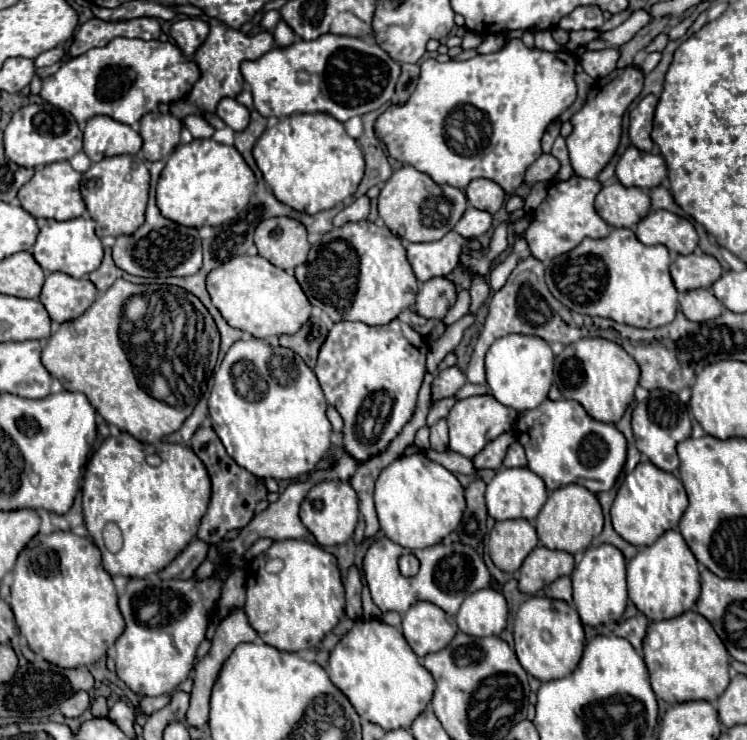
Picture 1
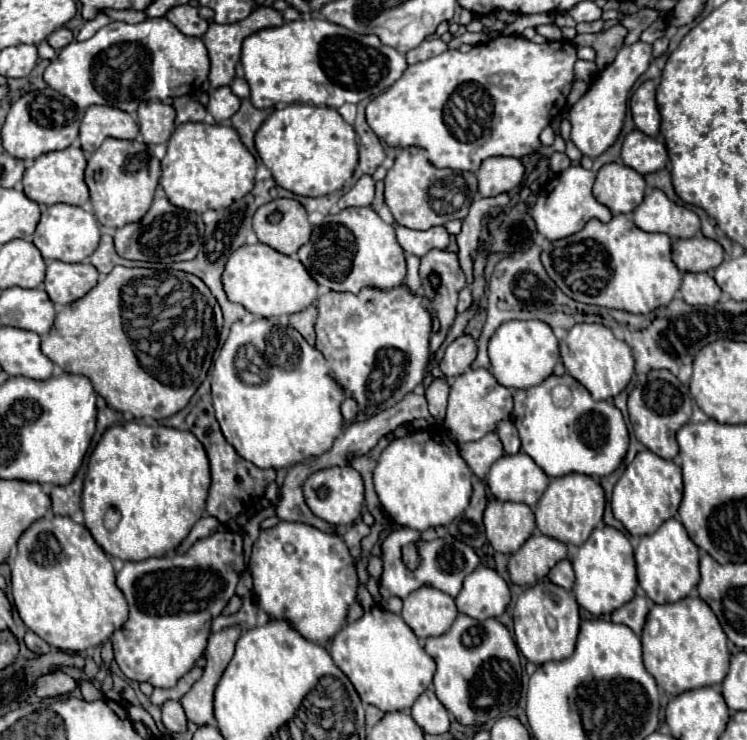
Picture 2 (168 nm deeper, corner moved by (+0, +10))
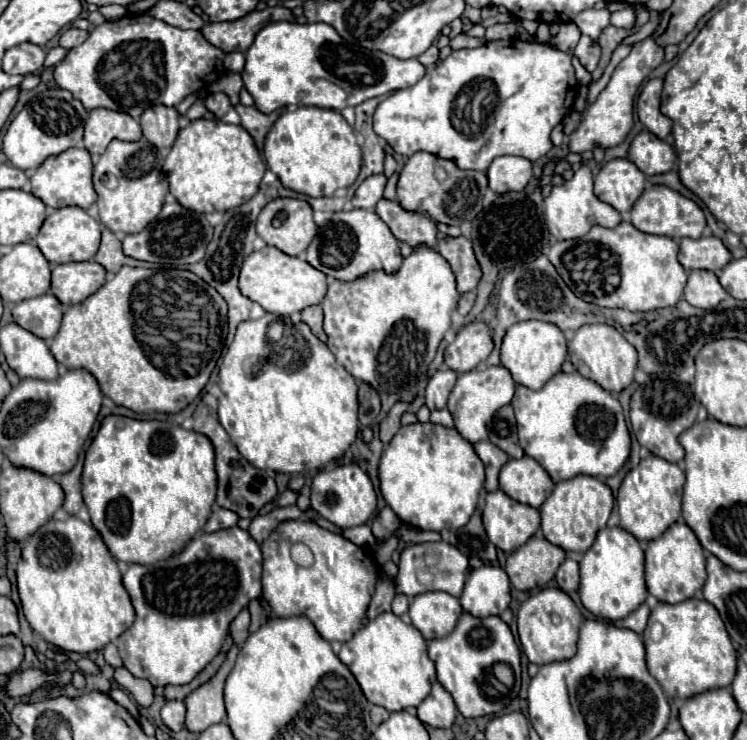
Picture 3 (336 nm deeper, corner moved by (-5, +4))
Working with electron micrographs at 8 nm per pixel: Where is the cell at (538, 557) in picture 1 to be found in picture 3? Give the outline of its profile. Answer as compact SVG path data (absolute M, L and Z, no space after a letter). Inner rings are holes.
M533 536L507 558L505 572L517 590L545 588L563 560L565 550L555 548L543 536Z

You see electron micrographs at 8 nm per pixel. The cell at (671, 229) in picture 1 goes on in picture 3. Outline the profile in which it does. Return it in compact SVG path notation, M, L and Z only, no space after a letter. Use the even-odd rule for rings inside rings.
M649 186L631 210L631 224L641 232L661 234L661 236L669 236L673 240L701 238L701 234L705 230L705 214L693 200L687 200L679 192L673 192L665 186Z

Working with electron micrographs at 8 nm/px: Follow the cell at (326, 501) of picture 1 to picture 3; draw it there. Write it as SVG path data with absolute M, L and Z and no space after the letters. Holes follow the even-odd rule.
M357 464L325 468L313 476L311 508L319 516L323 516L325 520L329 520L331 524L335 524L339 528L353 528L353 526L369 522L375 512L375 506L377 506L377 496L375 496L373 484L369 480L369 476Z

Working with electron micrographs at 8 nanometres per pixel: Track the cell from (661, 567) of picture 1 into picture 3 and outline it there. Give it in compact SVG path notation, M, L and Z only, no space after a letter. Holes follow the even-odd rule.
M679 520L663 536L657 540L651 540L645 550L645 582L649 594L653 594L659 602L665 604L679 604L683 600L689 600L695 596L697 590L707 580L705 572L705 554L697 540L697 536L691 532L691 528Z

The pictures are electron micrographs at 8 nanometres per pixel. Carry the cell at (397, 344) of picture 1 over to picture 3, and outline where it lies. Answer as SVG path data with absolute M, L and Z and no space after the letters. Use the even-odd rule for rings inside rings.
M417 248L397 274L387 276L385 272L369 272L353 282L329 284L329 292L321 302L325 322L323 330L327 334L327 348L335 354L337 362L355 378L369 384L377 392L411 392L417 380L427 372L435 358L437 346L445 332L451 328L451 314L457 308L459 294L455 290L455 276L451 266L439 252L429 248Z

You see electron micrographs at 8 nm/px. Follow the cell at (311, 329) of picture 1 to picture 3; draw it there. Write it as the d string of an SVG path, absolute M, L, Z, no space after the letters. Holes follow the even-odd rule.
M309 306L309 308L305 308L303 312L301 312L301 322L305 322L309 328L311 328L311 332L321 340L321 342L327 342L327 336L325 336L325 332L323 332L323 310L319 308L319 306Z

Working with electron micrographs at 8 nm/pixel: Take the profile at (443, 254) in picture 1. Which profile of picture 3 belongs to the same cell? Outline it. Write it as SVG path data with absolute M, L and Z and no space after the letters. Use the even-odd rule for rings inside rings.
M379 200L377 204L379 218L391 228L393 236L399 242L407 242L411 248L437 246L437 224L427 216L417 212L405 212L397 200Z

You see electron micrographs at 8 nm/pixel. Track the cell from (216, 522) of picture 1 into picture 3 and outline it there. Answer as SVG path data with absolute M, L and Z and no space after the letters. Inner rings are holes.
M203 394L203 398L199 400L199 404L193 412L193 420L195 420L193 430L199 434L205 434L211 440L211 444L215 446L215 470L217 478L219 478L219 488L217 488L216 494L217 504L221 508L233 510L239 518L257 516L257 512L267 502L275 500L275 496L277 496L275 480L267 472L257 470L253 464L243 460L243 456L239 456L235 444L231 442L231 438L227 436L227 432L223 430L223 426L217 420L217 400L211 394Z

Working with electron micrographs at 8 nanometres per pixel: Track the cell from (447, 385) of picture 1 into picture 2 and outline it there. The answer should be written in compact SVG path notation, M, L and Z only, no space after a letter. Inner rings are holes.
M470 334L458 336L448 348L444 358L440 360L440 370L444 376L458 376L470 368L470 364L476 358L476 340Z

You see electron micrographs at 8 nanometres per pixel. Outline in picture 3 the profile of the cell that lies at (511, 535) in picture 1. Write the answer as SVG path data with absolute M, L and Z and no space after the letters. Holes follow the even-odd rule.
M495 490L487 494L483 526L497 548L513 552L539 530L539 512L527 504L511 500L503 490Z

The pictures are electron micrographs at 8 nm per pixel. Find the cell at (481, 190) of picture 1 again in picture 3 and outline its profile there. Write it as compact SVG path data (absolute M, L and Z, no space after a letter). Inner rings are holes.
M499 156L487 170L489 188L497 194L523 190L533 176L533 166L521 156Z

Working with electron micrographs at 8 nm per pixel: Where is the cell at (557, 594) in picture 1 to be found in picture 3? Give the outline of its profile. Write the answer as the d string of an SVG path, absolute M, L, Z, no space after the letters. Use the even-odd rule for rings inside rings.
M565 560L555 576L557 584L565 592L575 592L579 588L579 564L573 560Z

